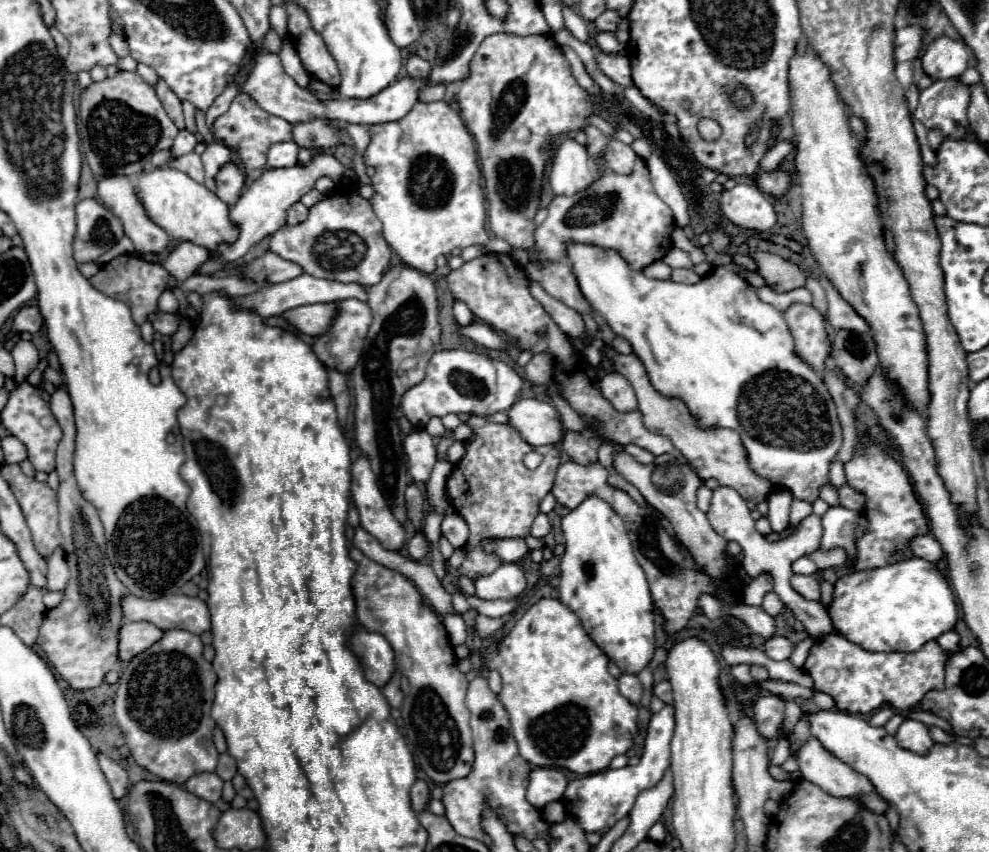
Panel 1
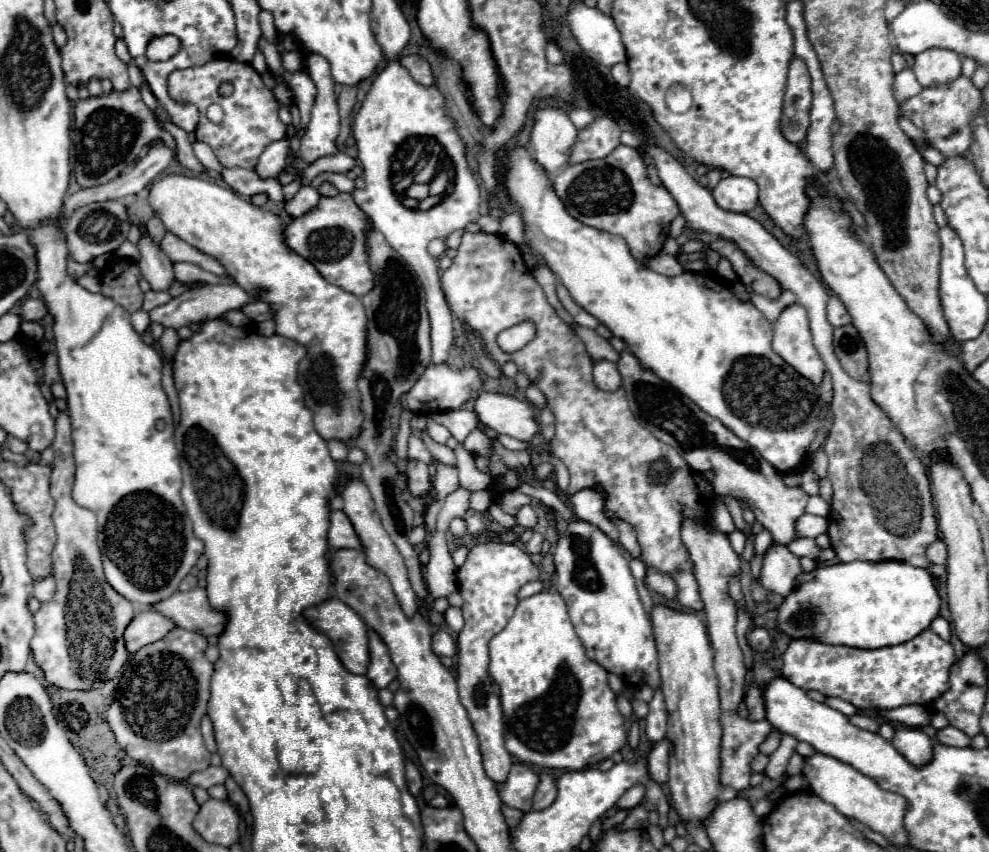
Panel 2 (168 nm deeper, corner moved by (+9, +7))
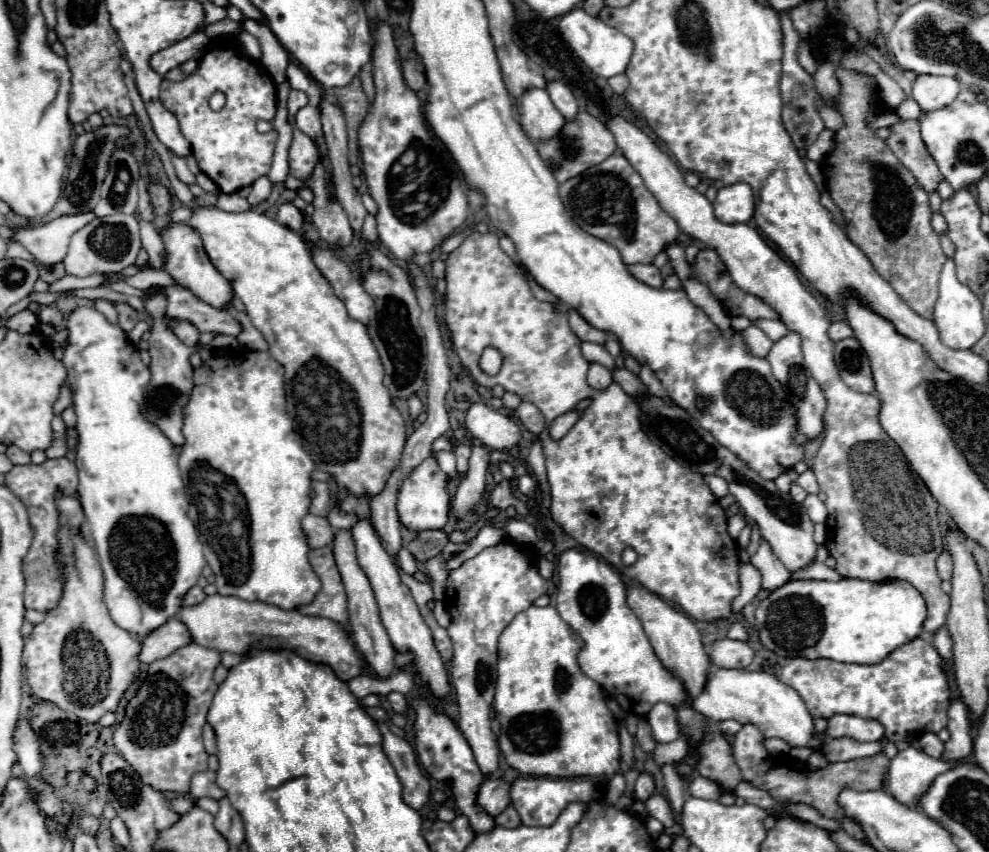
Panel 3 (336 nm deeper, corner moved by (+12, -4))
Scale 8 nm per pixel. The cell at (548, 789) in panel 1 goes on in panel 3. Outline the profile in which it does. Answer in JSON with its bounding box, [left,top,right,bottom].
[478,779,510,817]

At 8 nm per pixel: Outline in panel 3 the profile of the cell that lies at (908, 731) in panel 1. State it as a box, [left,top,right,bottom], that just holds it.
[888,745,960,807]

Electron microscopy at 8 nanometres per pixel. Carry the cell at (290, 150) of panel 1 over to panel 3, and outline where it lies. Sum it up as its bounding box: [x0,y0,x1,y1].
[248,175,272,205]

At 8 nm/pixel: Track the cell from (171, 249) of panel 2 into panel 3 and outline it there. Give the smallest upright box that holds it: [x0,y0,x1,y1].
[136,215,166,269]

